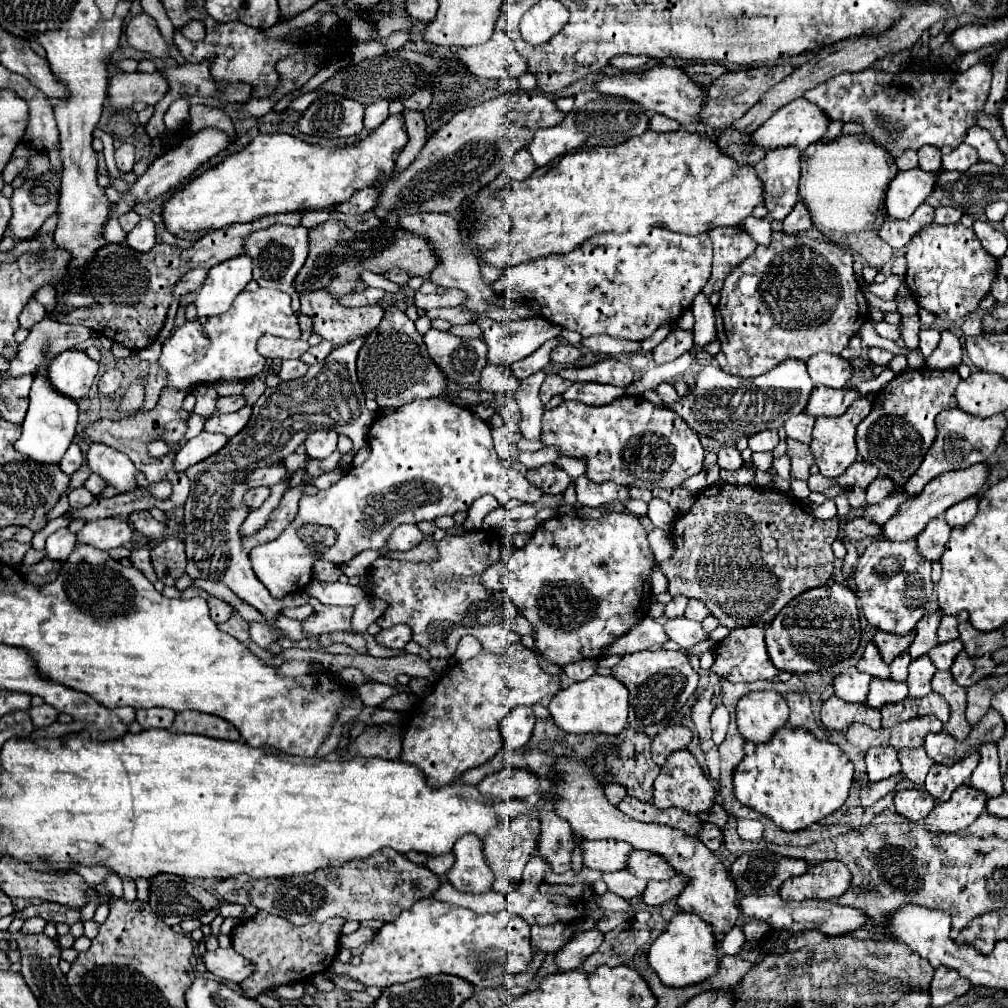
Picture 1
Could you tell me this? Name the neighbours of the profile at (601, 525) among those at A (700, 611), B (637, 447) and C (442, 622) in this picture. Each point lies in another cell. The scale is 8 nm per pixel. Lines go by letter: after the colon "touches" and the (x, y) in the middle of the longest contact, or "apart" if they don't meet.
A: apart
B: apart
C: touches (512, 602)

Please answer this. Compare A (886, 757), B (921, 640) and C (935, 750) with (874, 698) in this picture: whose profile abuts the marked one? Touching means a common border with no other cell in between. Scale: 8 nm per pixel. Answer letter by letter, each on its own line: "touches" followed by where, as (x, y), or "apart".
A: apart
B: apart
C: apart

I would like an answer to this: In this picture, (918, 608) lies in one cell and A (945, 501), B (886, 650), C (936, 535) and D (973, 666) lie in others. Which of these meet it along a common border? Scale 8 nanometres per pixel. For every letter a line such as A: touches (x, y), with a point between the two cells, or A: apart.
A: touches (898, 540)
B: touches (894, 632)
C: touches (920, 552)
D: apart

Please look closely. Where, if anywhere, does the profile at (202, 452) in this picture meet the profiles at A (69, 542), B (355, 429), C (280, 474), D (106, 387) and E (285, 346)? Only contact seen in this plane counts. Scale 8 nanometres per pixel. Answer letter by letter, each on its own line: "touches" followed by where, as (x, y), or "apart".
A: apart
B: touches (208, 456)
C: apart
D: apart
E: apart

